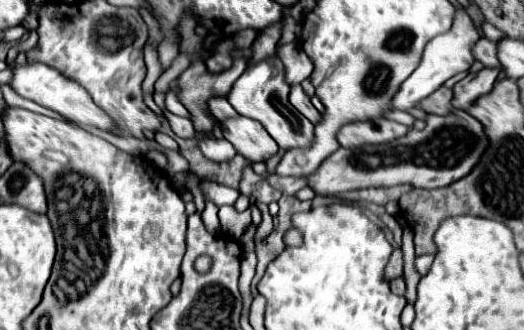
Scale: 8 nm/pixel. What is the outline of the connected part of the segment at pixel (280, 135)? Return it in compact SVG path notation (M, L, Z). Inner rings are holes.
M275 54L271 58L265 58L261 62L247 66L245 72L231 86L227 100L239 114L261 122L263 128L279 144L279 148L283 148L283 150L305 148L313 142L313 124L305 116L297 114L297 110L293 110L293 106L289 106L287 92L289 92L289 84L285 82L285 66L283 66L279 54Z

